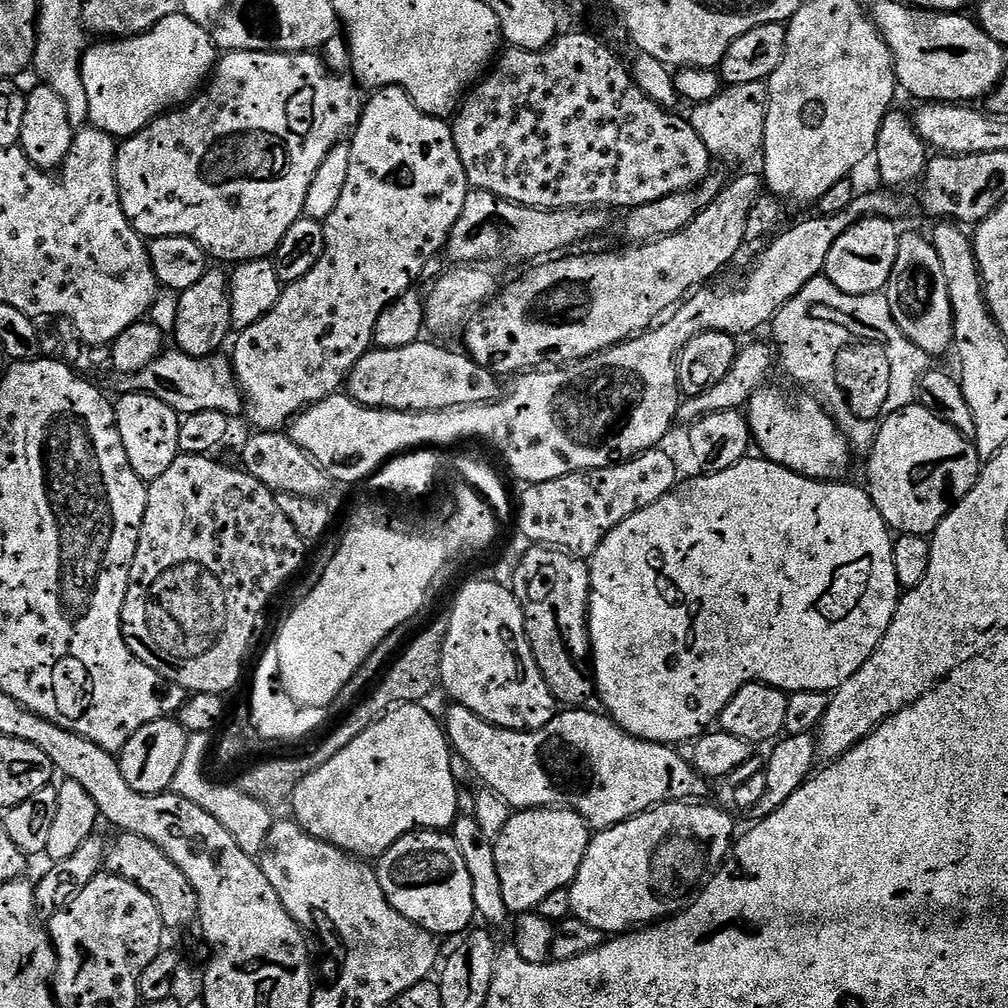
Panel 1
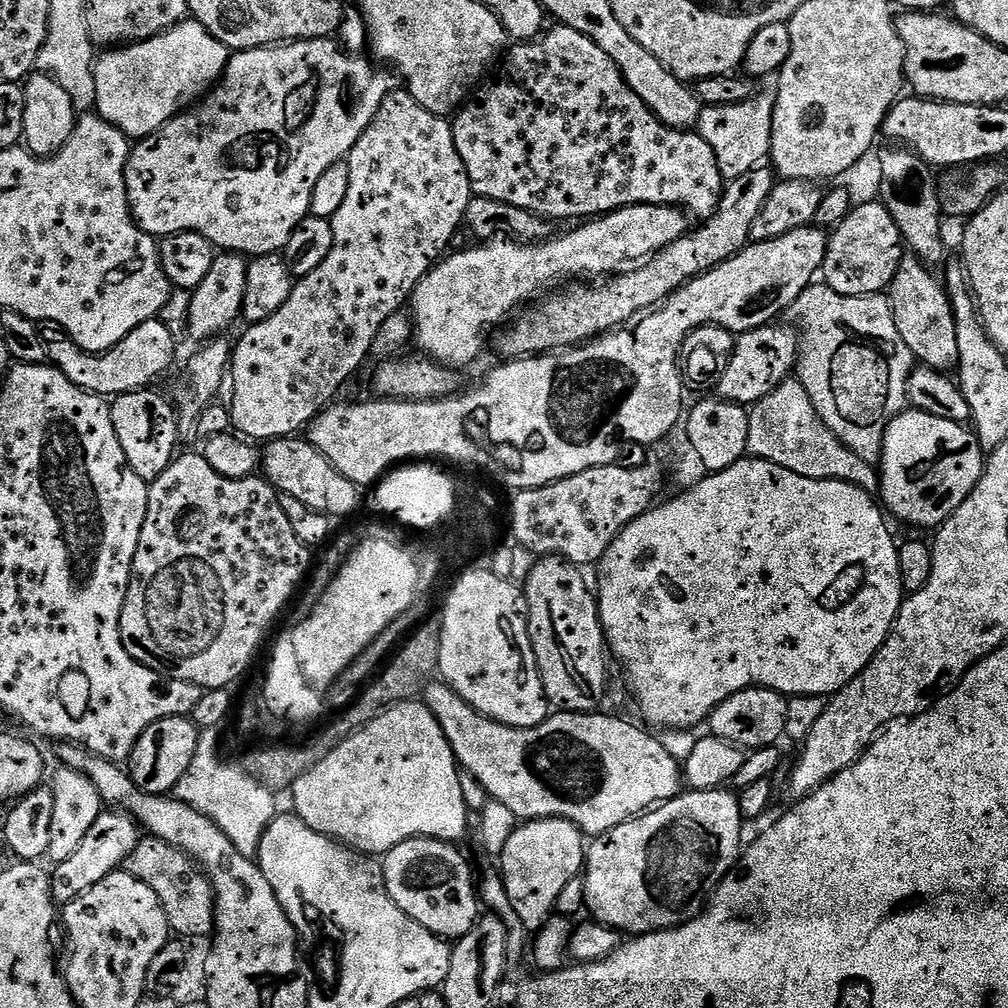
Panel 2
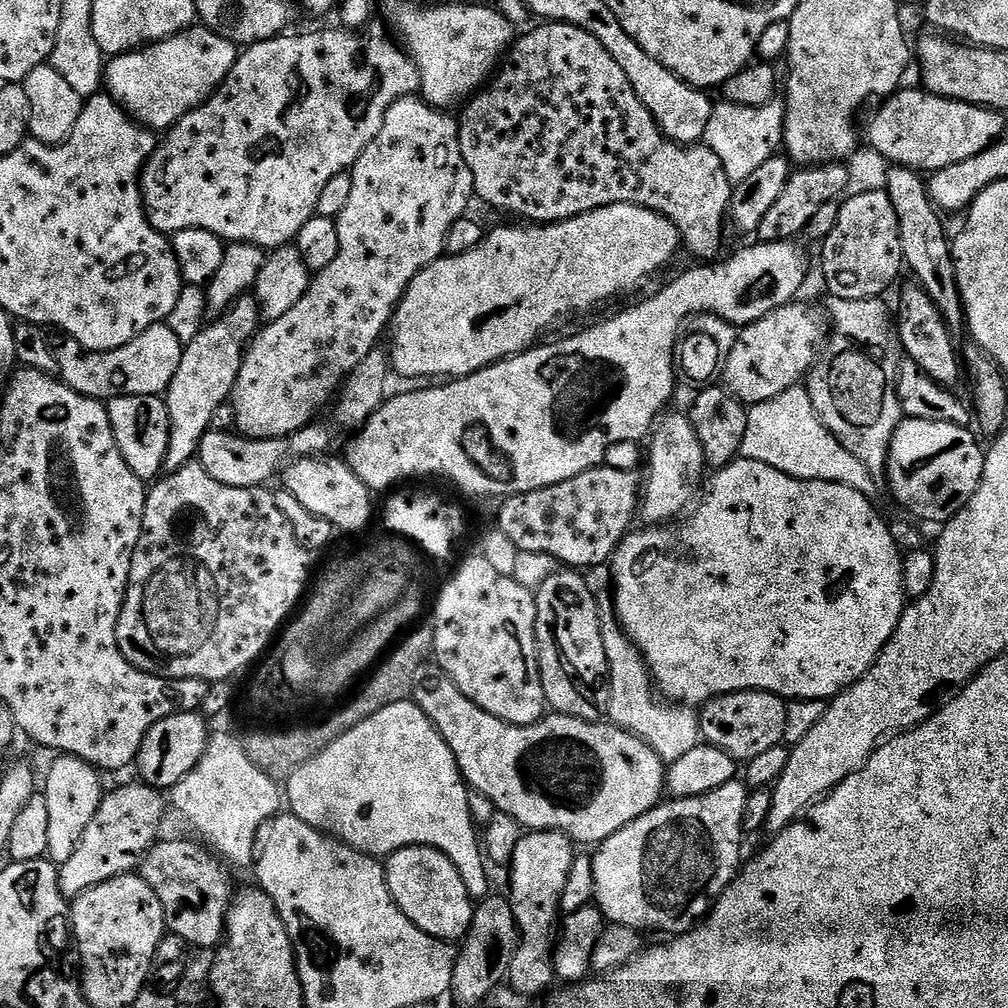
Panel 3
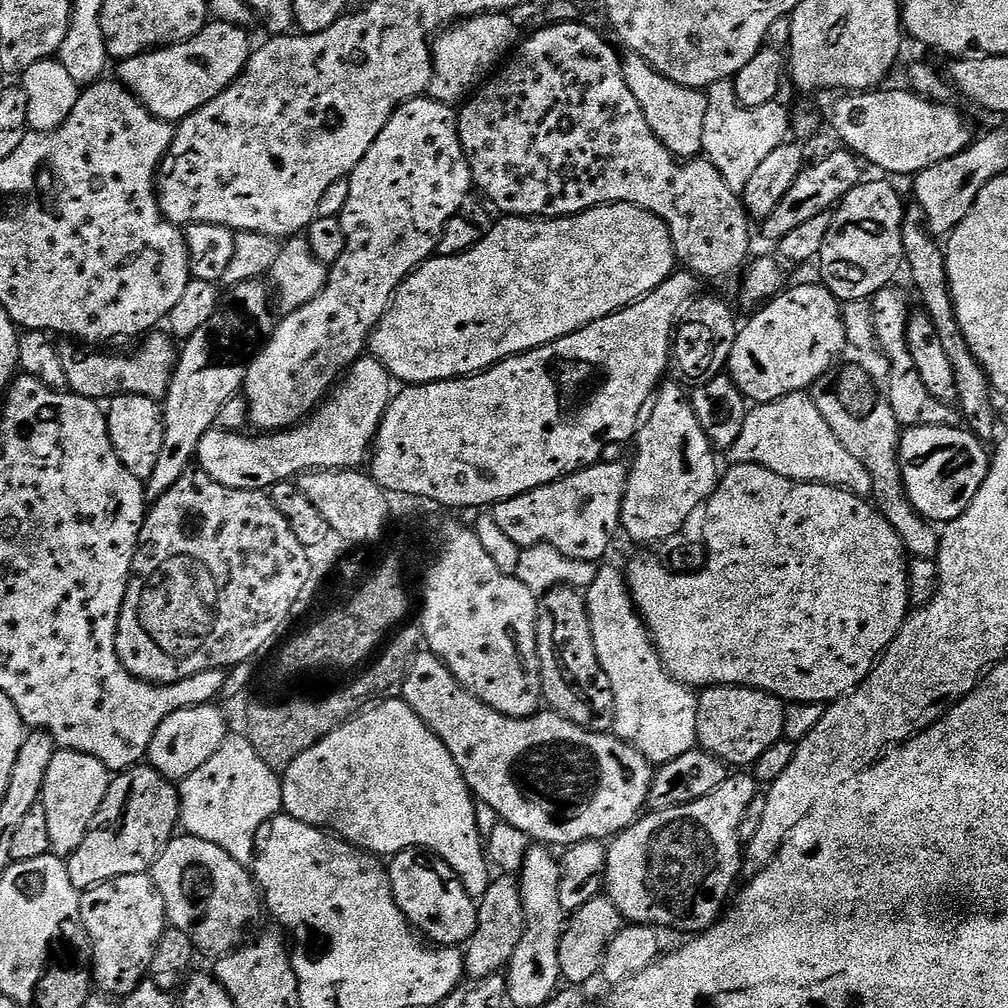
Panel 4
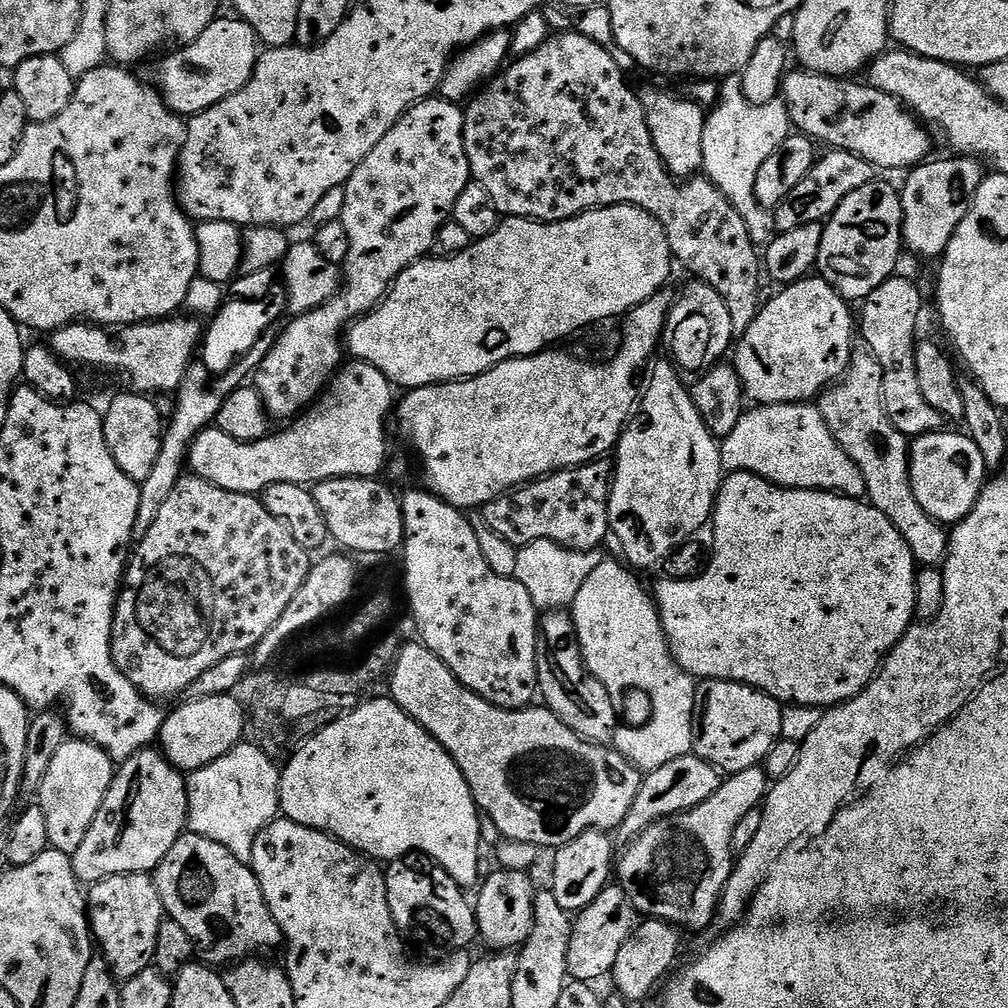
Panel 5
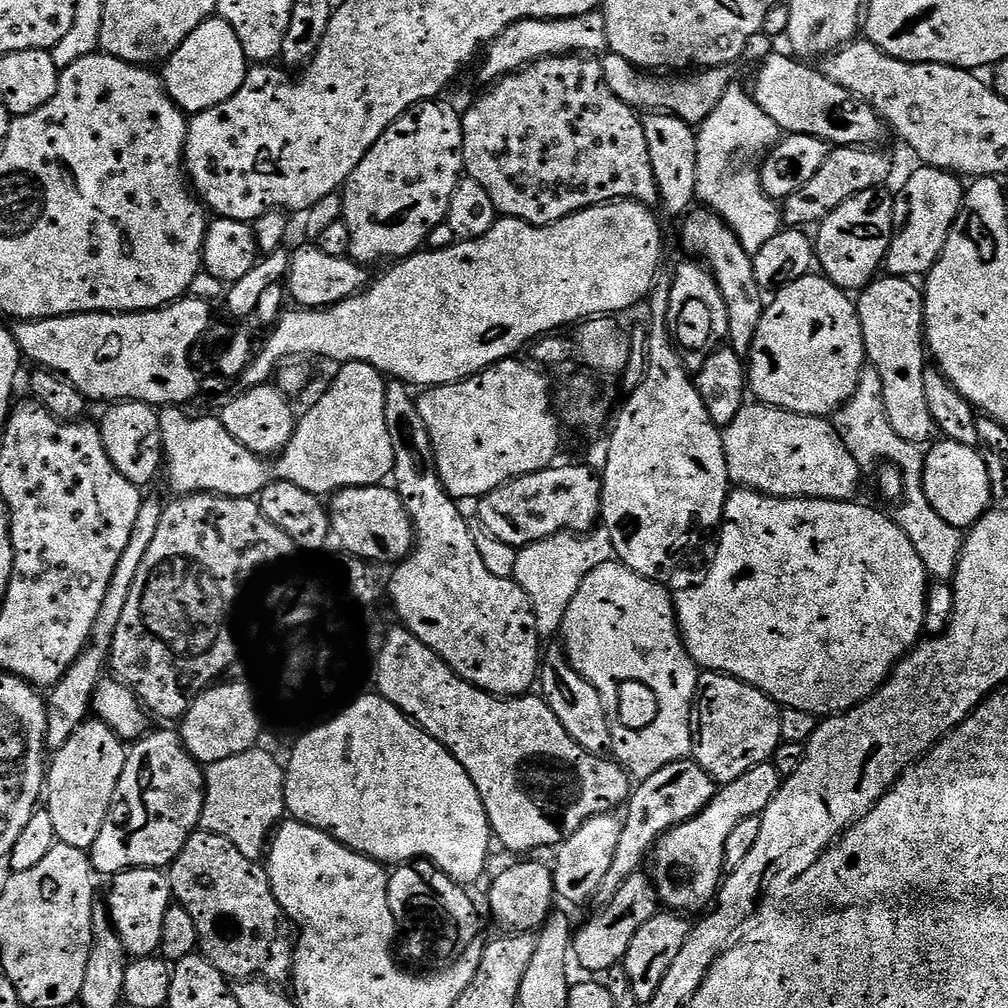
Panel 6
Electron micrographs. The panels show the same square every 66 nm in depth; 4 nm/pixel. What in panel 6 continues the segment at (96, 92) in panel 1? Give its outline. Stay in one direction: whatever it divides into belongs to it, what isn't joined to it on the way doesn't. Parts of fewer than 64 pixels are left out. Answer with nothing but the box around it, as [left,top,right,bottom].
[162,18,250,114]

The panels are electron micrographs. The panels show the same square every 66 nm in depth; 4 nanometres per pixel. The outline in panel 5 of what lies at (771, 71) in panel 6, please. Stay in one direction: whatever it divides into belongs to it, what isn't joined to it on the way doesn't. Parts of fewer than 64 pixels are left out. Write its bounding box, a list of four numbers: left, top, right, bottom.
[782,71,933,170]

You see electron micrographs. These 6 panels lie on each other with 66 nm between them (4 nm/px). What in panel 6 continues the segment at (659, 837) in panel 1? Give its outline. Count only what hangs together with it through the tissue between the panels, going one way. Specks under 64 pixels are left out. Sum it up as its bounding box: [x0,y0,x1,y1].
[650,763,782,914]

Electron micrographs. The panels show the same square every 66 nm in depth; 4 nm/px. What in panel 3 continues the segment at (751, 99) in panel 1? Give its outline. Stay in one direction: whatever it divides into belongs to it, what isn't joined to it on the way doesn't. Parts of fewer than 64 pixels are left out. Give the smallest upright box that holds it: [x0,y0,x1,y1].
[703,98,785,182]

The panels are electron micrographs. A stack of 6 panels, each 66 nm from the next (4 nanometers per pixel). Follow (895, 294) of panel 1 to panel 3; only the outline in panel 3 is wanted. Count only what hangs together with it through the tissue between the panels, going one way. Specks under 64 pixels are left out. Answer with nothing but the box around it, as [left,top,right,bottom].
[894,286,962,389]

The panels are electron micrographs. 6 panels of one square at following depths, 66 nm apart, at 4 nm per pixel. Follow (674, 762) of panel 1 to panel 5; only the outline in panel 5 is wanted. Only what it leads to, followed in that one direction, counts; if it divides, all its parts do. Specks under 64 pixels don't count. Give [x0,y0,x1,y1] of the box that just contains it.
[390,642,642,850]

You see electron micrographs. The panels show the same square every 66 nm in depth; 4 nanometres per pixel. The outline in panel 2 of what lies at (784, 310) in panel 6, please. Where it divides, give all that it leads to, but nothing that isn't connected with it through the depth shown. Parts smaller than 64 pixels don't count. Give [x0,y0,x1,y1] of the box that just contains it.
[718,322,798,406]

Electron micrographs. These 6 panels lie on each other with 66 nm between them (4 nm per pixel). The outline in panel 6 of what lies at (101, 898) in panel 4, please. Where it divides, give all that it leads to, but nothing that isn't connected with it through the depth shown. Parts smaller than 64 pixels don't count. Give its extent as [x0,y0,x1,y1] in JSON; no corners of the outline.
[106,868,173,958]

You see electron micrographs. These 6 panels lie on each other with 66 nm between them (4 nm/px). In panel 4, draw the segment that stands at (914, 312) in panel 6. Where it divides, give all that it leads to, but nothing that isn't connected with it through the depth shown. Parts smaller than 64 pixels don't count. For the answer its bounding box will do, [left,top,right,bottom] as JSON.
[870,286,962,429]

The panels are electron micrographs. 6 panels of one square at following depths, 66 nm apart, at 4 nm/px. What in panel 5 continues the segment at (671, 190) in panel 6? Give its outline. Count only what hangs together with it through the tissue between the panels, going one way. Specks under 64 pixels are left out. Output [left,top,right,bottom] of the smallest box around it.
[639,88,705,178]

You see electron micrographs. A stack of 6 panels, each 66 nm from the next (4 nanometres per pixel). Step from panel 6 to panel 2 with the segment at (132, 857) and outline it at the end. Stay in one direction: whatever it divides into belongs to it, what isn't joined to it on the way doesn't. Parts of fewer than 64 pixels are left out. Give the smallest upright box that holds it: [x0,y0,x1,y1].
[51,810,142,905]

